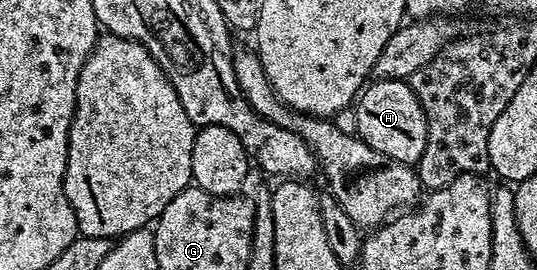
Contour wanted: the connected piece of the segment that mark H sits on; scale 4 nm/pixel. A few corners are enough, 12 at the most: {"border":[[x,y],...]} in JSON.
{"border":[[374,80],[352,109],[358,139],[417,165],[426,115],[407,81]]}

